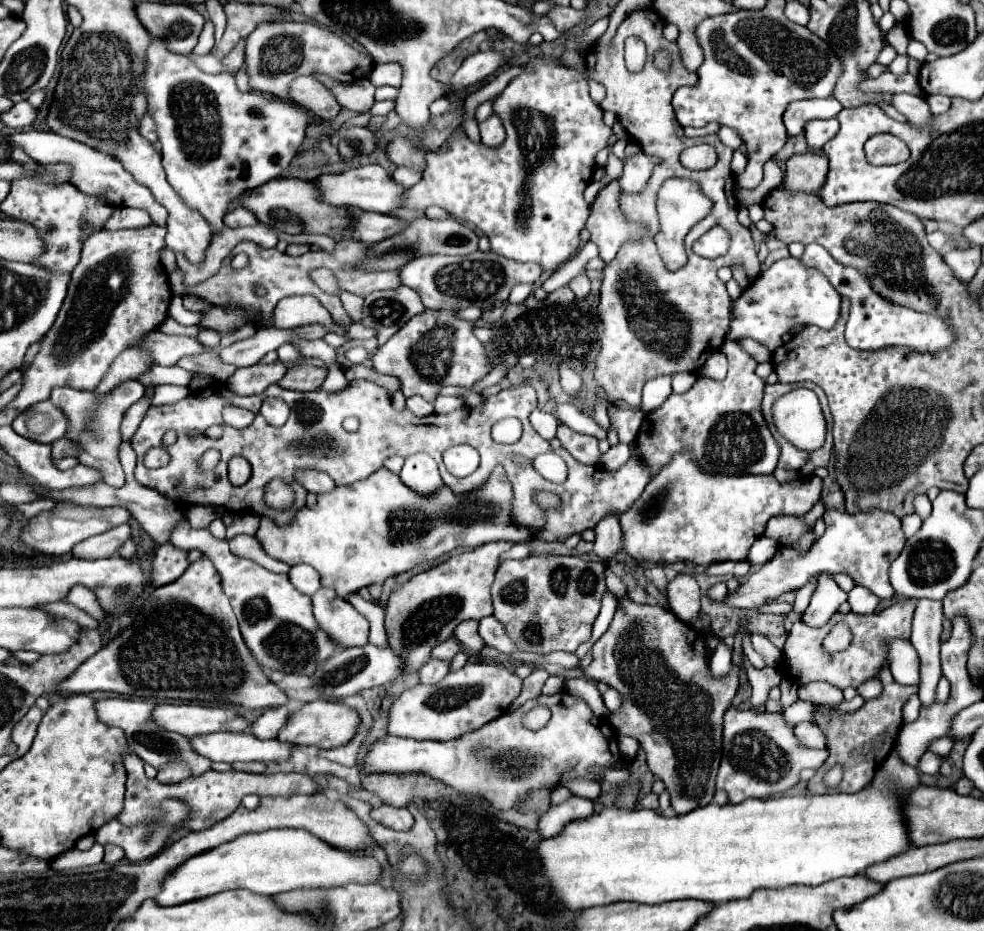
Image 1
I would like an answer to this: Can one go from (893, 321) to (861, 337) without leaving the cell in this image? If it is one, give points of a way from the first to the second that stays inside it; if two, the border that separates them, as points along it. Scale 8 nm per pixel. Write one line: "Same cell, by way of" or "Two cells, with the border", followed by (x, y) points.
Same cell, by way of (874, 338)

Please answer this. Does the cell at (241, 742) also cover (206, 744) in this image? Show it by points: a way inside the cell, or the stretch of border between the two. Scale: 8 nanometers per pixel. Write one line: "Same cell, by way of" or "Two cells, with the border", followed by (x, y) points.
Same cell, by way of (224, 746)

